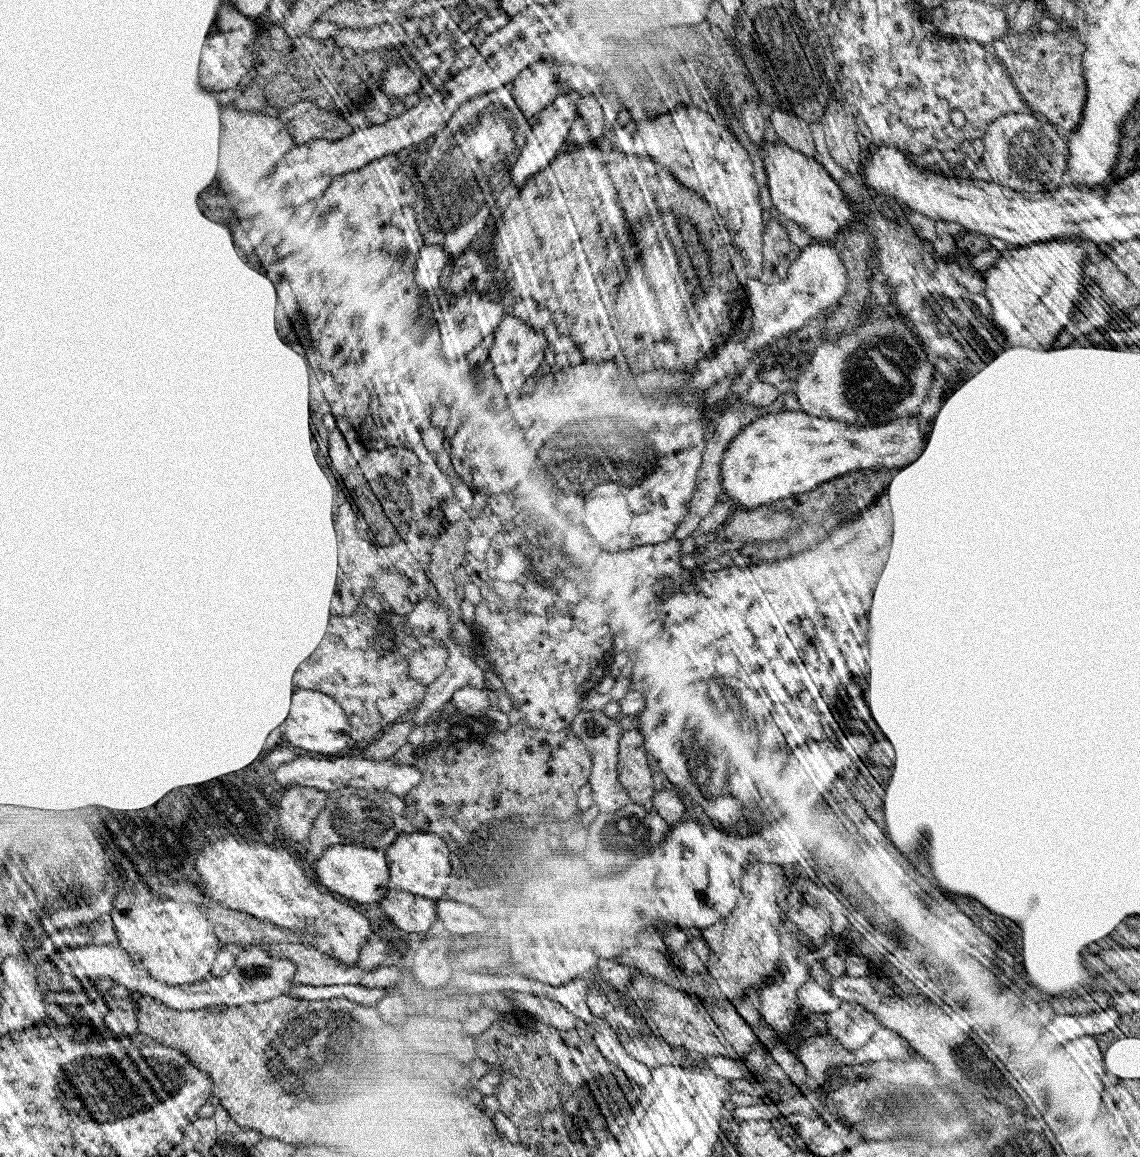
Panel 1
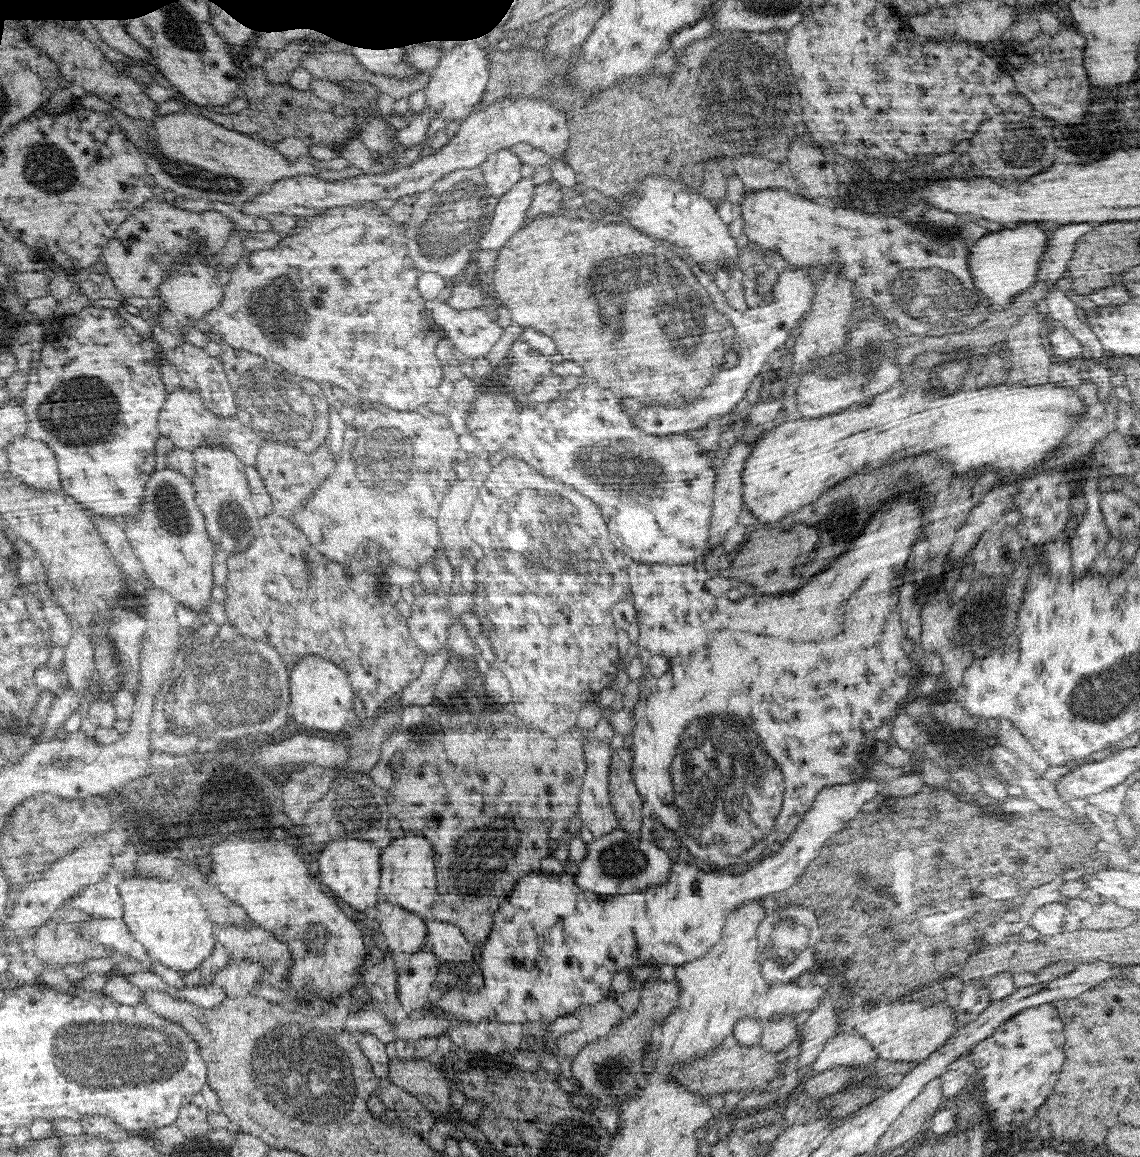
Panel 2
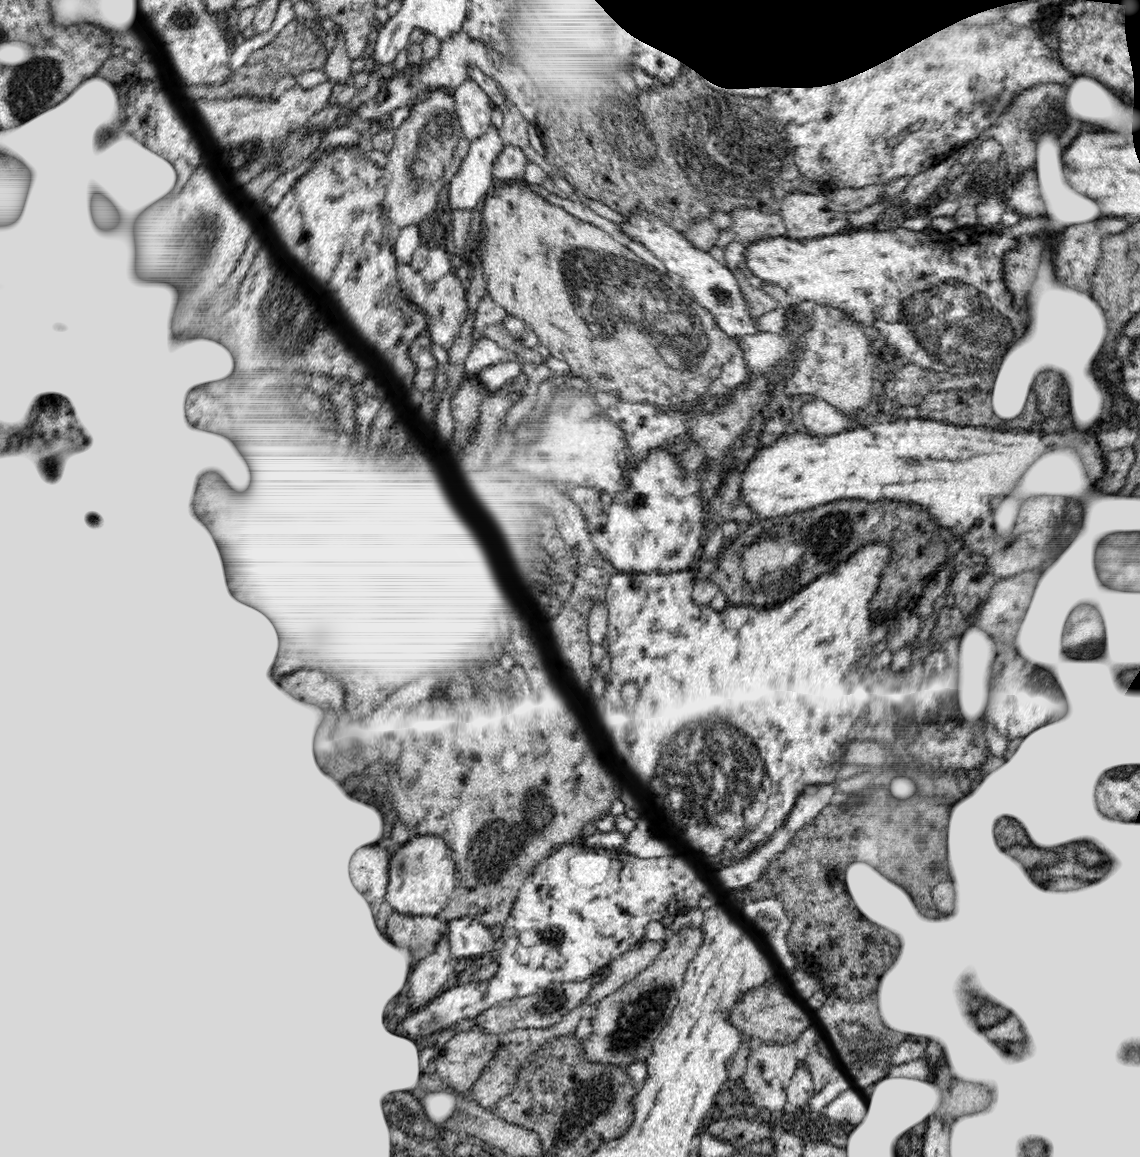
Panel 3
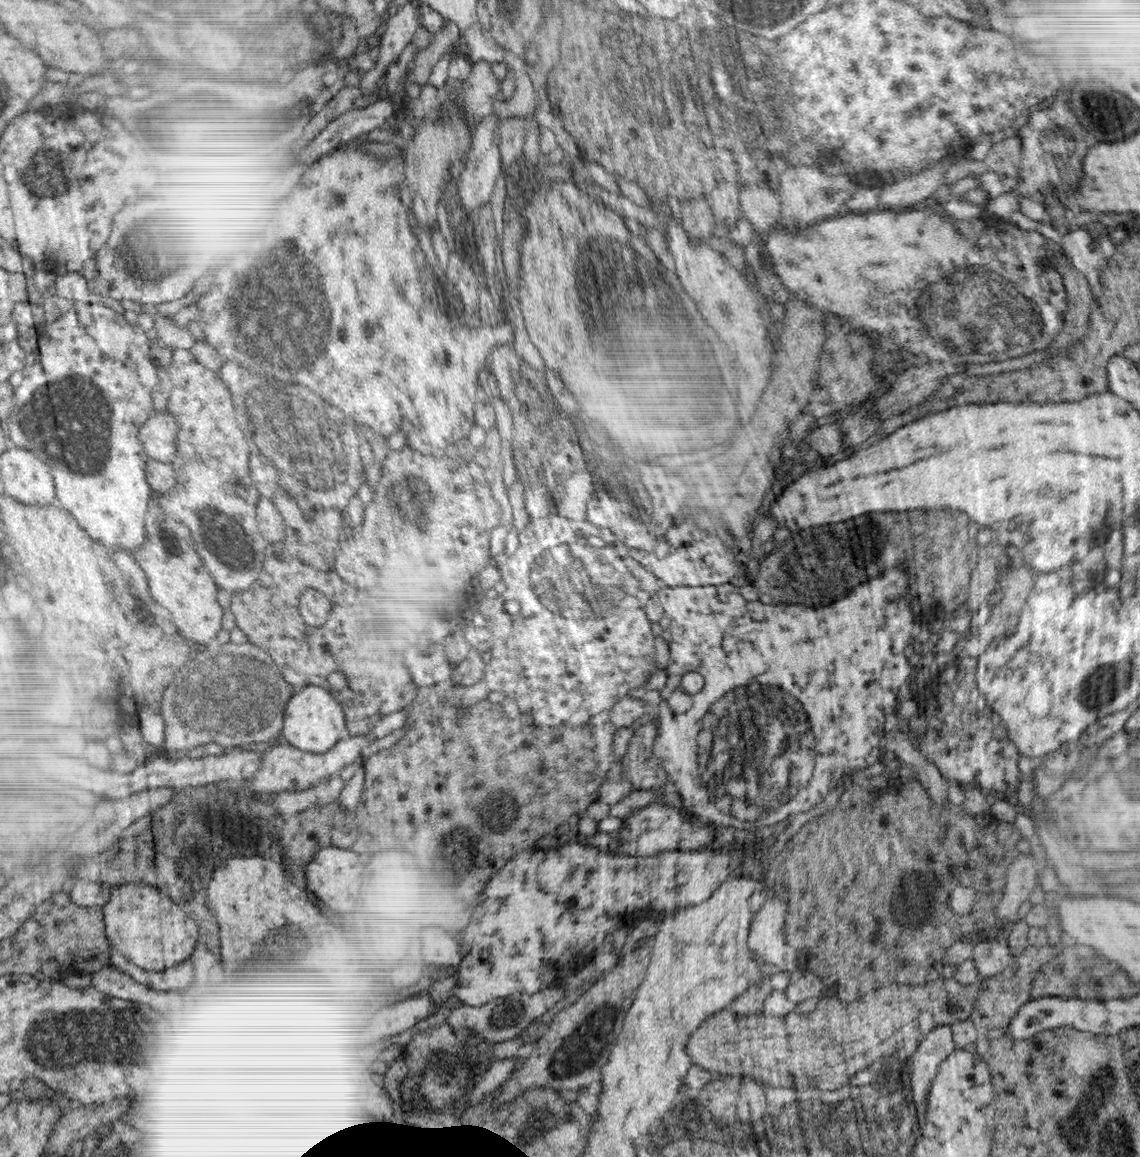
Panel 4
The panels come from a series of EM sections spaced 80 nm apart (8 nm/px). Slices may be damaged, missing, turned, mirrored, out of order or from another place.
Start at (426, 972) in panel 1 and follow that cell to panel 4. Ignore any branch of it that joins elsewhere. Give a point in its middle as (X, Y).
(409, 972)

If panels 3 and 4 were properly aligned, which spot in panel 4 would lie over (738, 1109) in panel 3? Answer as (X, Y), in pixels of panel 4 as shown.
(684, 1136)

